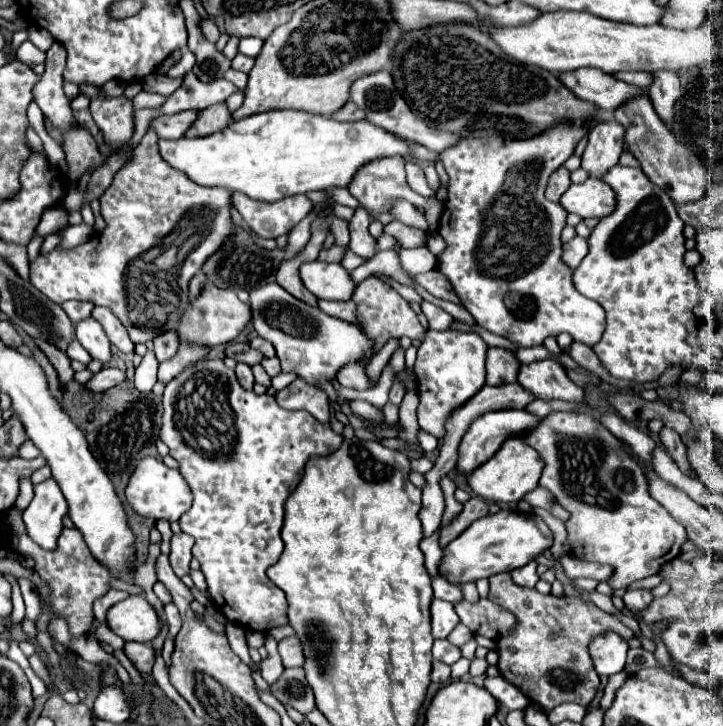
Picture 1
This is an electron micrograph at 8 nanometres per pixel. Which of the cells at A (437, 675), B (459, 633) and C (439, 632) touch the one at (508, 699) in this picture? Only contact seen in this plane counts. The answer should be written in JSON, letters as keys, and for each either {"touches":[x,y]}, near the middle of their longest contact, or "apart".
{"A":"apart","B":"apart","C":"apart"}

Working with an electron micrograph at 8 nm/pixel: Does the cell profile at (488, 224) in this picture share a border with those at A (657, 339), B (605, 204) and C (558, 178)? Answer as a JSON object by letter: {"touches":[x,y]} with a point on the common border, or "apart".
{"A":{"touches":[596,302]},"B":{"touches":[562,207]},"C":{"touches":[547,184]}}

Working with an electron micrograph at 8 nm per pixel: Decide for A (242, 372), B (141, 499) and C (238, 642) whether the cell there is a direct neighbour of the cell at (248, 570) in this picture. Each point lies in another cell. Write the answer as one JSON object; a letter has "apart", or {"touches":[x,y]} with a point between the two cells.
{"A":{"touches":[240,383]},"B":{"touches":[190,490]},"C":{"touches":[238,624]}}

